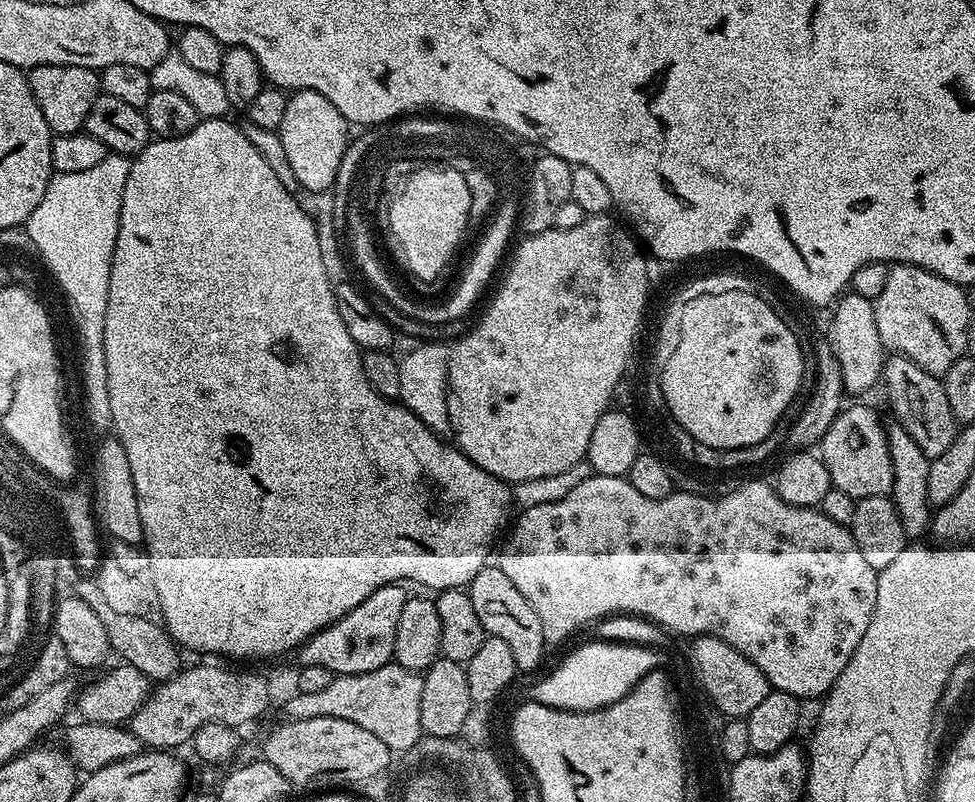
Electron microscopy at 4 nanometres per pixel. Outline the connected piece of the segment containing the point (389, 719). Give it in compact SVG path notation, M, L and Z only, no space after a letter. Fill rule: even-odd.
M395 662L356 676L333 675L330 686L326 686L326 690L318 690L318 694L292 694L284 704L283 715L290 720L319 716L342 718L362 726L362 730L370 730L370 734L382 738L393 753L400 754L422 740L418 709L422 706L423 681L421 673L406 670Z

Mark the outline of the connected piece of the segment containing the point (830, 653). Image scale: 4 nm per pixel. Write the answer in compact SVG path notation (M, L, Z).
M587 476L566 498L558 498L558 502L542 502L542 506L530 506L523 509L511 525L507 533L508 541L500 552L498 566L514 587L521 592L522 598L534 606L534 614L538 614L538 622L542 622L542 634L549 645L567 638L571 632L579 630L583 624L591 625L599 622L606 616L613 614L631 614L644 616L653 620L669 633L677 632L680 636L695 638L698 636L713 636L738 650L768 680L775 691L785 692L797 696L801 702L808 702L817 696L823 698L834 686L834 682L846 670L846 662L858 650L858 642L862 642L862 634L866 634L866 626L870 626L872 611L878 598L878 572L871 568L858 550L858 542L854 542L851 527L834 522L826 518L826 514L819 507L799 508L790 506L776 492L771 483L763 484L760 480L752 480L717 500L707 500L704 496L695 496L692 492L674 490L666 498L645 498L643 494L634 490L630 482L623 476Z

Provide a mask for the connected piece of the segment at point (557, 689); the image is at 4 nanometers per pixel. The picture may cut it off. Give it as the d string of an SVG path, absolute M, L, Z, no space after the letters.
M592 640L570 653L546 678L536 683L529 699L551 708L568 711L588 711L605 708L621 700L630 689L637 687L649 672L662 665L663 653L636 644L616 644Z

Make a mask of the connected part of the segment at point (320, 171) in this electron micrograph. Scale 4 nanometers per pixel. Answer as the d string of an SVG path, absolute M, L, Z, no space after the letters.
M296 90L289 95L286 115L282 118L278 133L287 161L301 188L326 192L333 187L350 143L348 131L350 125L347 118L340 113L338 106L334 106L334 102L330 102L330 98L322 98L322 94L314 90Z

